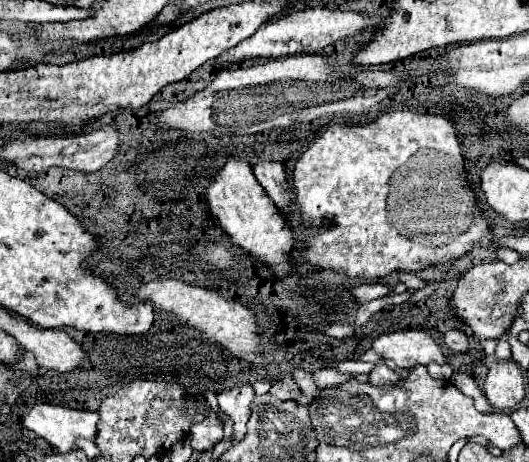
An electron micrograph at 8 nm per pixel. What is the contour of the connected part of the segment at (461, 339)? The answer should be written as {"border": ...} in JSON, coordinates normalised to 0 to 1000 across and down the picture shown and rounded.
{"border":[[[849,714],[837,732],[841,749],[853,758],[853,762],[879,762],[883,758],[883,723],[871,719],[871,714]]]}

